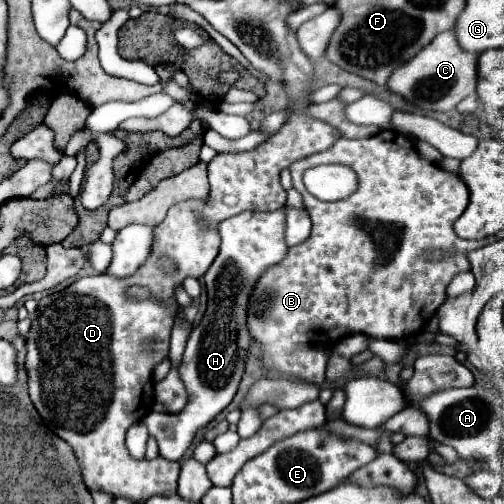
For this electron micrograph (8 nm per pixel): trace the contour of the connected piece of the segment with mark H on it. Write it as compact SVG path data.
M283 210L243 212L221 222L219 232L219 256L203 276L209 296L207 312L201 324L191 330L183 360L179 364L179 378L187 388L187 404L177 414L153 412L143 418L149 436L157 440L159 454L167 460L181 460L185 450L191 446L197 430L207 426L233 400L245 370L245 346L251 344L251 336L245 326L249 294L267 266L281 262L287 252Z

